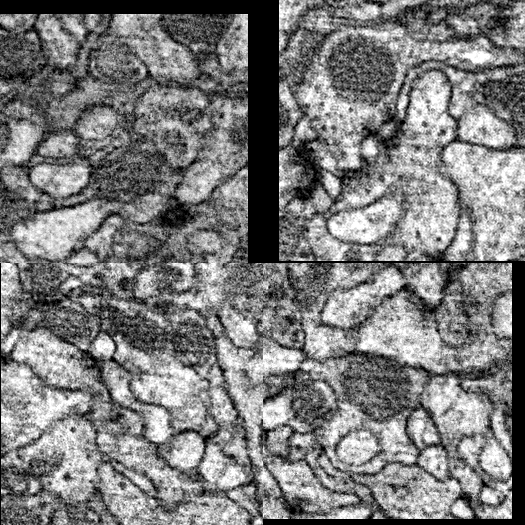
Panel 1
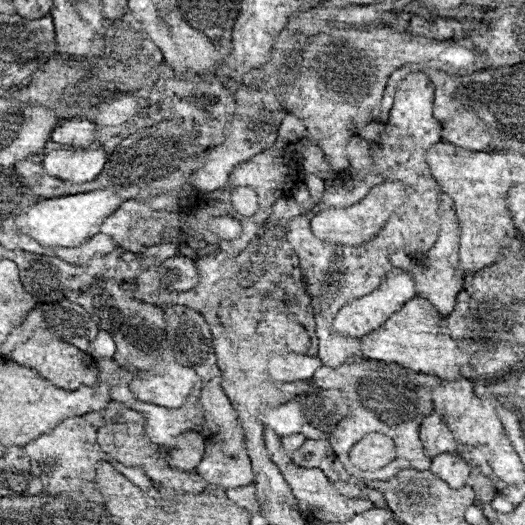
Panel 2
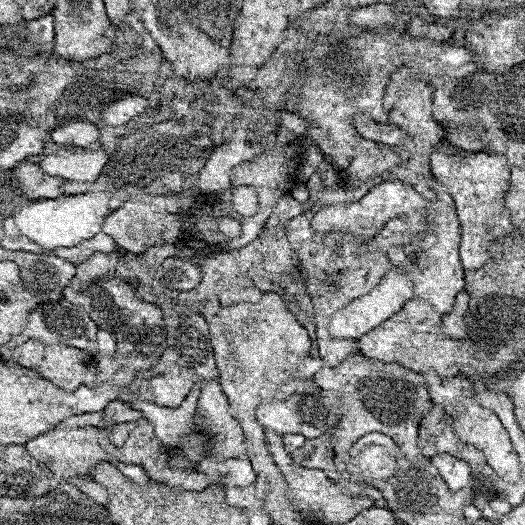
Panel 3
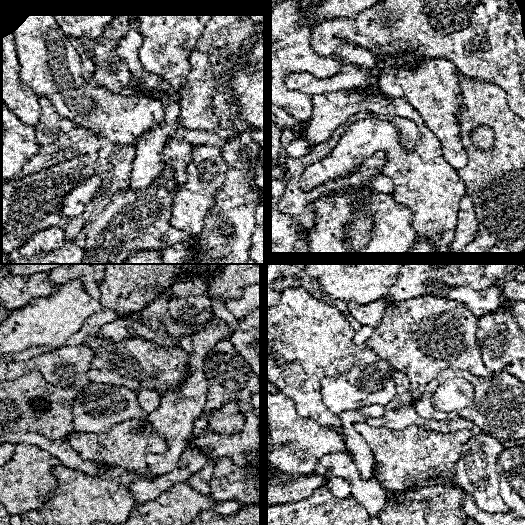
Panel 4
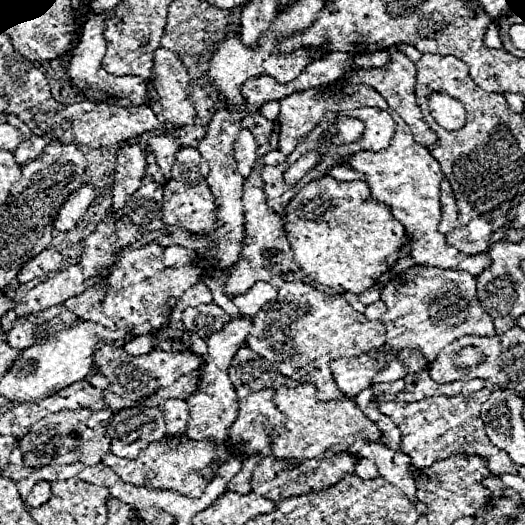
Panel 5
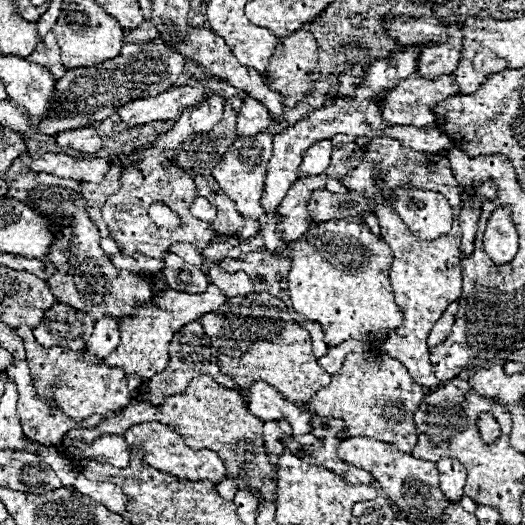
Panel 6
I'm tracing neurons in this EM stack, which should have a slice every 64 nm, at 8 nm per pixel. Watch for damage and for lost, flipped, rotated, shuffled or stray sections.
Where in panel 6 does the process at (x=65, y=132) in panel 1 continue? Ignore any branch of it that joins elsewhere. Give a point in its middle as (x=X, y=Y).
(x=87, y=140)

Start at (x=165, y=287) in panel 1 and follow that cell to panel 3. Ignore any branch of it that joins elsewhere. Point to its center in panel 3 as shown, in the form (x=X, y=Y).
(x=175, y=274)

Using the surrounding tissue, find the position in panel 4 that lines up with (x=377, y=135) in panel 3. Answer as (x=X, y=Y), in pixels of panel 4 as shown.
(x=321, y=87)

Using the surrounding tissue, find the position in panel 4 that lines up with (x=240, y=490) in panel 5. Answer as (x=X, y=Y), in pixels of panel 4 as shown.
(x=198, y=485)

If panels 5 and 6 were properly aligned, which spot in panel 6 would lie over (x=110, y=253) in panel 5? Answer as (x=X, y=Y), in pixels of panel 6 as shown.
(x=143, y=167)

